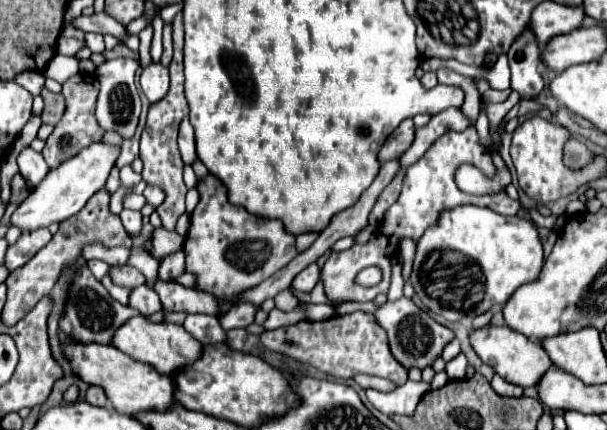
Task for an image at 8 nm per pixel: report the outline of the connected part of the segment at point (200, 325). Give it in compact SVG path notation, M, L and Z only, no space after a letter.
M188 314L184 320L184 328L204 346L224 342L226 338L222 326L218 324L218 318L208 314Z

